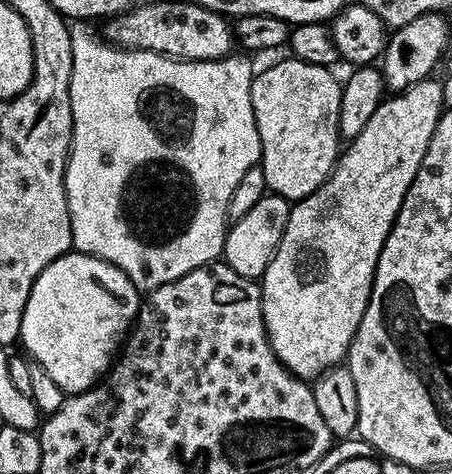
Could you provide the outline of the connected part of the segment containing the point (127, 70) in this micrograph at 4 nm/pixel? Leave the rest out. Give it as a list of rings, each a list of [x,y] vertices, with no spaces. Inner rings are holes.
[[[73,32],[73,69],[71,70],[71,110],[73,111],[73,145],[69,151],[69,165],[65,171],[65,189],[67,206],[71,214],[71,234],[73,248],[85,252],[88,256],[98,256],[123,270],[127,278],[142,293],[148,294],[153,289],[175,278],[183,278],[191,270],[204,264],[214,263],[225,251],[225,233],[229,220],[229,203],[239,178],[247,170],[258,167],[261,159],[261,139],[251,106],[251,86],[255,75],[244,55],[230,54],[222,60],[175,60],[172,56],[161,56],[157,52],[118,48],[104,39],[92,36],[89,32]]]

